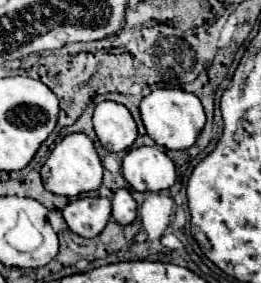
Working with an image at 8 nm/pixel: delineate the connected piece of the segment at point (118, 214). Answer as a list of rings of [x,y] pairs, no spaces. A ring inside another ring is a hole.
[[[119,189],[113,195],[113,219],[121,225],[129,225],[133,223],[135,217],[137,217],[137,203],[133,195],[127,189]]]

